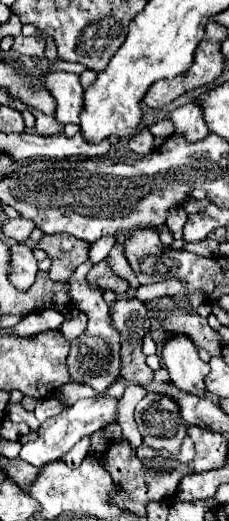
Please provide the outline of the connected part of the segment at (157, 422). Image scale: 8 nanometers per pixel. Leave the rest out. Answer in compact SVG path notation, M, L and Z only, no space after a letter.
M145 394L141 404L135 408L135 422L147 446L169 454L177 454L187 436L187 426L181 420L179 408L167 396Z

